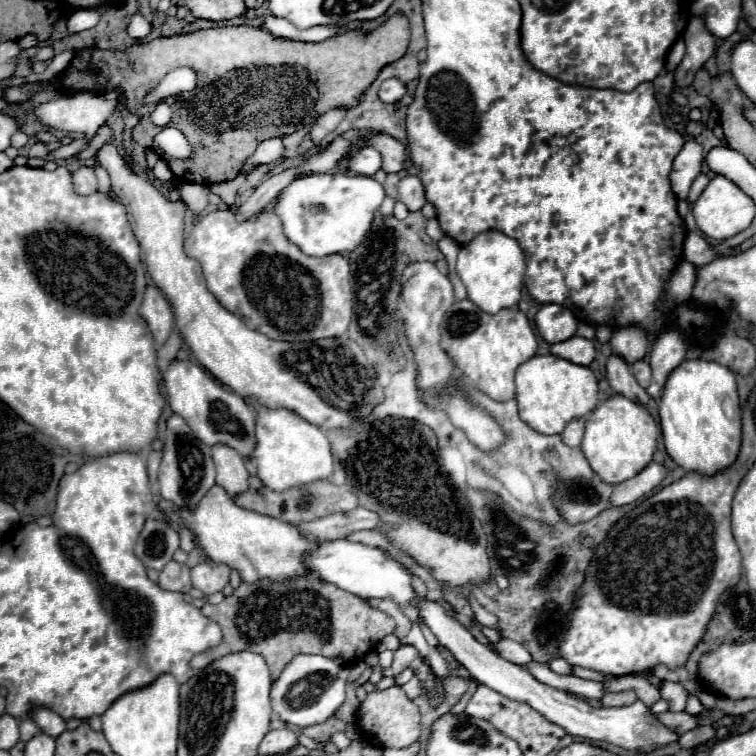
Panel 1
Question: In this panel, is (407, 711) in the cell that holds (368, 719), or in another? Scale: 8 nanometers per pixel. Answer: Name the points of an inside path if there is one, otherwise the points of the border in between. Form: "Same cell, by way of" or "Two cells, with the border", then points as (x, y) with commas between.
Same cell, by way of (398, 716)

